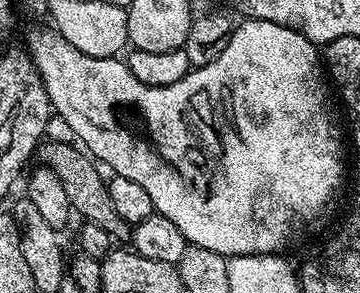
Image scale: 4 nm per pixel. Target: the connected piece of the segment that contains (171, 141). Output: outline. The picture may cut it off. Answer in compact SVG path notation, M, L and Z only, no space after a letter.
M254 18L244 19L244 24L234 29L229 38L229 46L218 56L217 62L209 62L209 66L197 68L182 76L177 82L167 84L164 88L154 88L143 82L137 82L122 59L109 56L86 56L77 46L65 42L61 33L50 27L39 28L31 36L29 55L39 71L39 78L47 97L51 100L54 115L65 118L69 126L73 126L76 141L100 165L108 164L114 175L130 178L140 184L153 198L155 212L169 218L177 230L187 240L188 245L196 244L205 250L213 250L225 257L232 256L265 256L279 254L283 247L294 238L295 232L303 228L303 224L311 224L327 208L327 203L339 192L339 175L343 168L339 165L339 140L335 137L335 116L327 112L327 88L323 85L325 68L321 63L321 52L299 32L274 24L268 20Z

